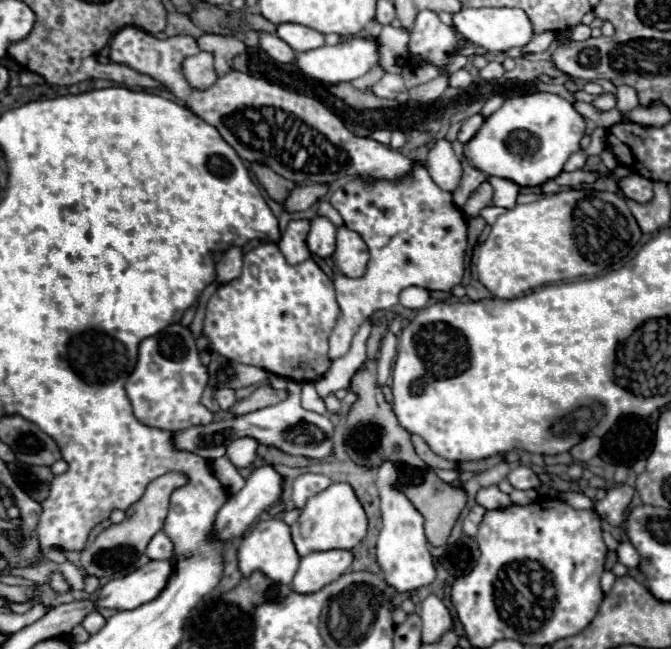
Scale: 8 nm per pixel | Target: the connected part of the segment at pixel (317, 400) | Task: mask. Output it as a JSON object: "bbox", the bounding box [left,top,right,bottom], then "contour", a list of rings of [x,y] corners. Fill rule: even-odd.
{"bbox":[302,381,328,415],"contour":[[[314,381],[302,383],[302,405],[304,405],[304,409],[310,409],[310,411],[316,411],[316,413],[322,413],[322,415],[328,413],[322,397],[316,393]]]}

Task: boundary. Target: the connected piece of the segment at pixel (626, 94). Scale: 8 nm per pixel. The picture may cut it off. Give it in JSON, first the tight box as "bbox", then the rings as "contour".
{"bbox":[618,85,640,119],"contour":[[[620,85],[618,87],[618,111],[624,115],[624,119],[626,119],[626,113],[628,111],[632,111],[632,107],[636,107],[640,101],[638,101],[638,93],[636,93],[636,89],[634,87],[628,87],[628,85]]]}

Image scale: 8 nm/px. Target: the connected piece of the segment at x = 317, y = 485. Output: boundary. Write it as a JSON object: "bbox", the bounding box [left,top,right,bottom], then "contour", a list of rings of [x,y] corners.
{"bbox":[292,473,332,509],"contour":[[[304,473],[304,475],[300,475],[300,477],[294,481],[294,485],[292,485],[292,489],[294,489],[294,491],[292,491],[292,501],[294,501],[294,505],[296,505],[298,509],[302,509],[312,495],[324,491],[330,483],[332,483],[332,481],[330,481],[328,477],[324,477],[324,475],[314,475],[314,473]]]}

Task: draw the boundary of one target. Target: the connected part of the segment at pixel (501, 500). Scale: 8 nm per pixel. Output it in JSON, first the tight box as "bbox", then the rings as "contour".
{"bbox":[476,485,512,509],"contour":[[[490,485],[490,487],[484,487],[478,491],[476,503],[486,509],[504,509],[504,507],[512,505],[512,499],[510,499],[510,495],[502,493],[496,485]]]}

